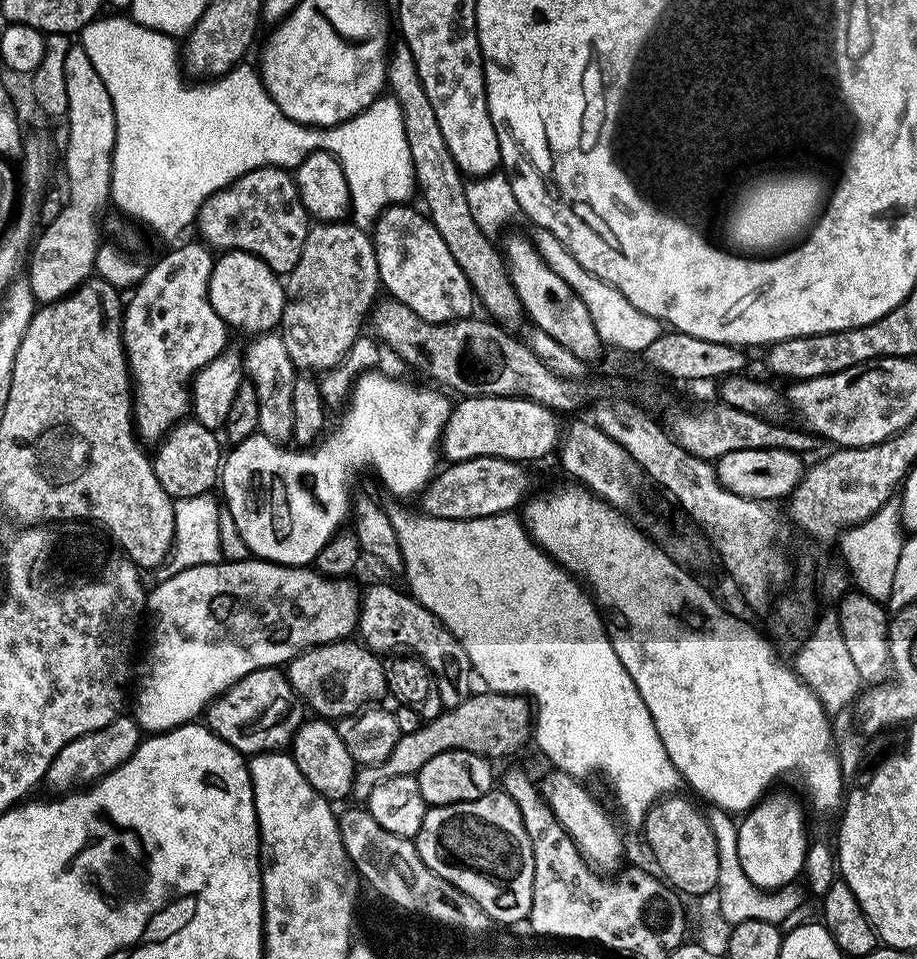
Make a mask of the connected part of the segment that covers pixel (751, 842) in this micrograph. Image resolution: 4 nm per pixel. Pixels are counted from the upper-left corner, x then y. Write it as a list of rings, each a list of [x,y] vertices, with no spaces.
[[[769,791],[749,812],[743,813],[736,830],[738,861],[745,876],[755,886],[767,890],[786,887],[803,873],[810,843],[808,824],[804,821],[805,805],[800,805],[788,792],[776,791]]]

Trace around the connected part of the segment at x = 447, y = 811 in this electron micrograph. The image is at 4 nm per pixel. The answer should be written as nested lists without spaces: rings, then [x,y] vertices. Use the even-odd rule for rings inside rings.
[[[493,790],[470,802],[429,807],[414,843],[428,869],[478,902],[495,923],[527,921],[534,886],[534,854],[526,826],[522,826],[522,814],[504,791]]]

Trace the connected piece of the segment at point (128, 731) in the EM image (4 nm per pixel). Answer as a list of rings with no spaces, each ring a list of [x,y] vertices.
[[[122,714],[114,722],[62,746],[54,762],[46,770],[43,783],[48,784],[52,794],[67,794],[73,790],[83,790],[89,784],[95,784],[101,776],[108,776],[140,745],[142,729],[131,715]]]

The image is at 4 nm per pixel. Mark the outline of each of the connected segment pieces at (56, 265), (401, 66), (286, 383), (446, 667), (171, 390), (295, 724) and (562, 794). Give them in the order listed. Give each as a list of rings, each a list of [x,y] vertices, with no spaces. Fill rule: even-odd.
[[[72,172],[66,178],[66,203],[58,219],[43,225],[26,261],[26,277],[41,305],[69,296],[93,275],[100,244],[100,219],[112,198],[112,172]]]
[[[402,38],[391,47],[388,62],[388,86],[391,95],[402,106],[404,125],[407,127],[407,141],[410,142],[412,164],[415,166],[417,185],[421,188],[426,206],[425,211],[443,241],[454,254],[454,260],[461,266],[463,273],[472,286],[477,301],[494,322],[506,327],[518,325],[524,320],[525,311],[521,298],[509,278],[508,267],[501,249],[492,244],[493,240],[477,224],[470,210],[468,190],[463,172],[454,162],[446,140],[439,129],[438,118],[430,98],[426,95],[422,80],[418,77],[417,64],[413,60],[410,48]]]
[[[260,334],[243,353],[242,359],[247,379],[258,394],[259,433],[272,439],[276,444],[287,445],[293,439],[294,430],[294,386],[298,370],[292,365],[290,354],[286,354],[286,342],[280,334]]]
[[[372,584],[368,592],[366,588],[366,599],[358,621],[359,639],[377,654],[385,654],[391,648],[400,648],[396,650],[407,650],[419,656],[436,676],[445,708],[458,706],[461,699],[470,692],[469,669],[466,667],[468,655],[464,653],[464,647],[455,634],[433,612],[418,603],[415,596],[404,592],[399,592],[388,584]]]
[[[203,242],[195,243],[184,244],[166,253],[153,268],[149,267],[140,283],[131,289],[132,297],[129,300],[127,297],[122,308],[124,352],[128,356],[128,370],[134,389],[134,423],[141,441],[148,446],[159,445],[192,412],[190,385],[194,377],[229,347],[230,329],[210,302],[214,252]]]
[[[279,667],[263,668],[246,674],[246,678],[234,682],[234,686],[213,700],[206,709],[207,716],[206,727],[215,736],[251,758],[260,752],[287,749],[294,734],[304,724],[306,705]]]
[[[555,770],[549,773],[544,784],[542,780],[542,791],[558,822],[571,834],[574,843],[597,869],[605,870],[604,868],[612,867],[615,869],[618,860],[620,828],[612,821],[611,814],[580,785],[583,783],[577,777]]]

